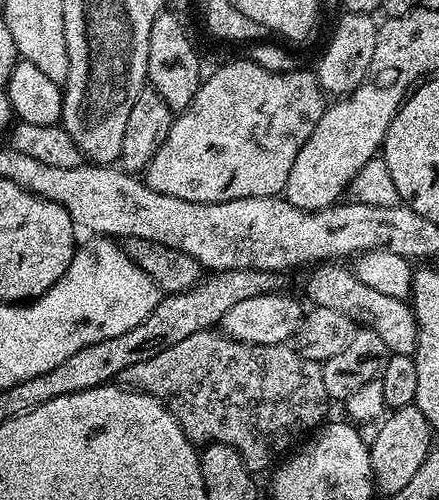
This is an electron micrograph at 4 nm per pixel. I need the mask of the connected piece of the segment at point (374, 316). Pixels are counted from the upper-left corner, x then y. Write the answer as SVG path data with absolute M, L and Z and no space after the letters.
M321 262L308 269L309 277L305 280L305 292L313 299L312 303L318 308L327 310L339 310L347 319L353 321L354 325L362 328L372 328L379 338L383 338L383 346L387 346L390 353L398 356L412 356L417 346L417 321L413 319L413 309L405 300L391 298L391 294L379 294L372 286L363 286L359 278L353 272L352 267L341 262Z

